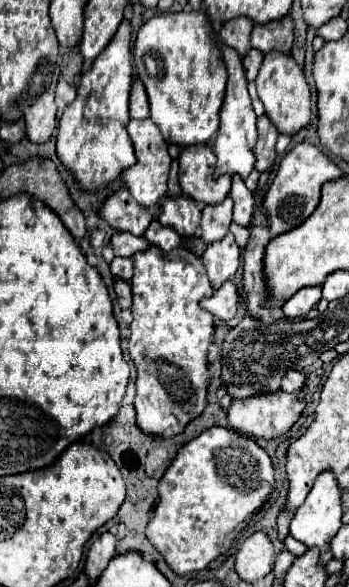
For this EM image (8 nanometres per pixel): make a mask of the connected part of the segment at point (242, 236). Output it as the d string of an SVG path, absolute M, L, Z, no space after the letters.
M233 222L233 224L231 224L231 228L229 228L229 232L235 236L237 246L243 250L243 248L245 248L245 244L247 244L247 238L249 238L249 230L247 230L247 228L243 228L243 226L237 226L237 224Z

